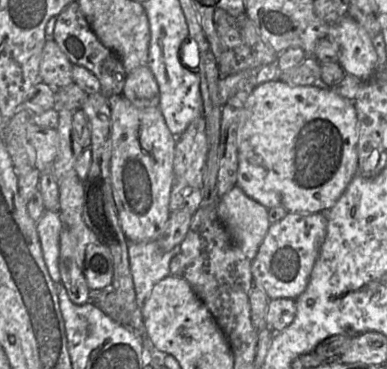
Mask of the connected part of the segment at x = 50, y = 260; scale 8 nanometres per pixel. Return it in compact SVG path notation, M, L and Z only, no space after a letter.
M46 210L42 218L37 222L44 261L52 280L56 284L61 283L59 255L62 228L63 222L59 211Z

